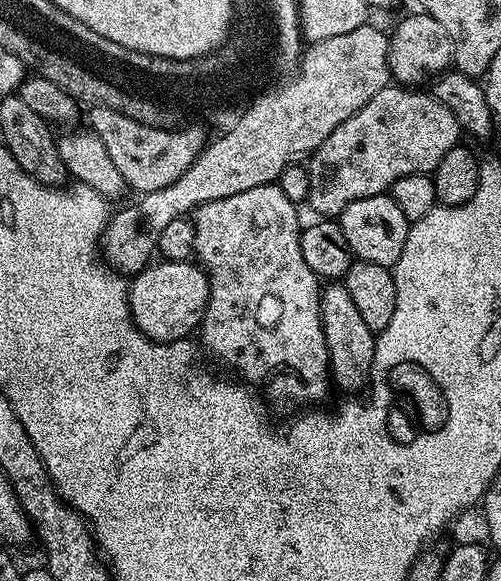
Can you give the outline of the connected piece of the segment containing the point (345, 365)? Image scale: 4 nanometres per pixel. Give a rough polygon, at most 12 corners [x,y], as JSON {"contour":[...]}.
{"contour":[[344,283],[321,290],[329,374],[345,394],[369,382],[377,336]]}

